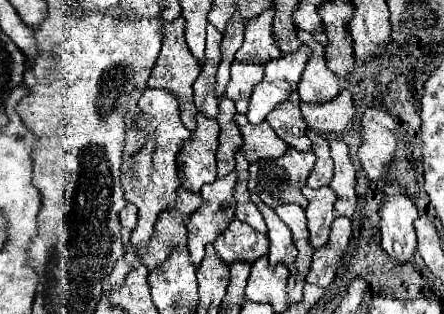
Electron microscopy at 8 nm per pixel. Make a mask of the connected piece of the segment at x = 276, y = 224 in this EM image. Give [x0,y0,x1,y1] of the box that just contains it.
[252,194,296,266]

